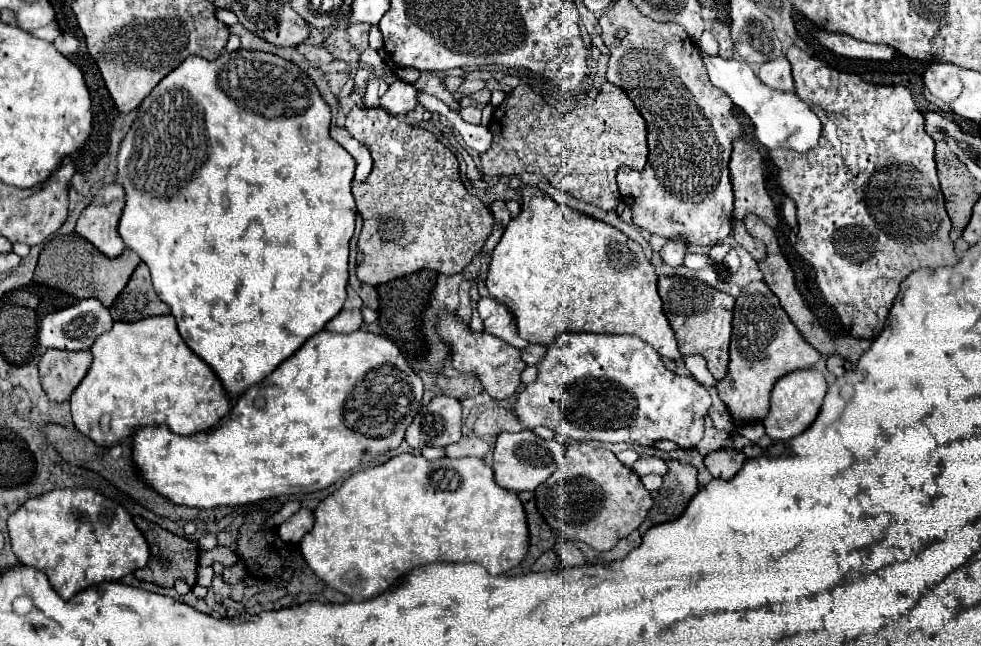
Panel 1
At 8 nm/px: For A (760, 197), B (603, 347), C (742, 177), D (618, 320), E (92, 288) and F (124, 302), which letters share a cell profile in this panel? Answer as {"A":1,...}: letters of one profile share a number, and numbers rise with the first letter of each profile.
{"A":1,"B":2,"C":1,"D":3,"E":4,"F":5}

